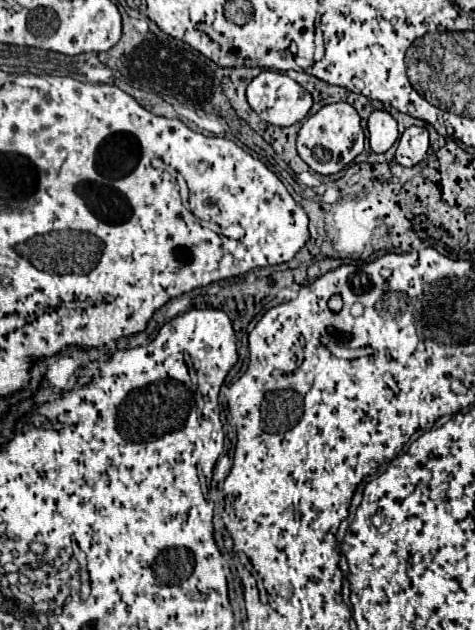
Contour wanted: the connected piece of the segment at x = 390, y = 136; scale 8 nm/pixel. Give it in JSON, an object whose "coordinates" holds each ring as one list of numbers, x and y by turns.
{"coordinates":[[374,109,370,113,368,133,370,133,370,149,374,153,386,153,400,137,396,119,386,109]]}

